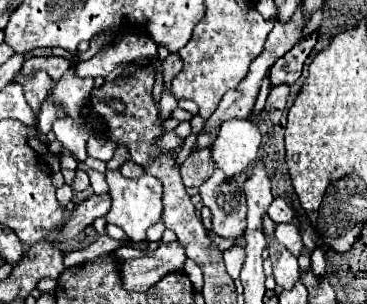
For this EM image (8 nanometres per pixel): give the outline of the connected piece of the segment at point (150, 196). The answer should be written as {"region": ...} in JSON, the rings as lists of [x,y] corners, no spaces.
{"region":[[[107,171],[105,177],[109,183],[109,195],[113,201],[111,211],[105,215],[107,223],[121,227],[133,243],[143,241],[147,237],[147,229],[157,221],[161,221],[161,213],[163,213],[161,183],[149,173],[143,173],[139,179],[125,179],[119,171]]]}

